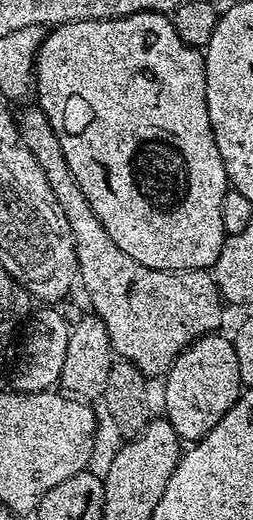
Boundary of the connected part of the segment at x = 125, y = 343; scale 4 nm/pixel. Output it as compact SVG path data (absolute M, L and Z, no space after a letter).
M39 108L32 109L33 110L23 111L21 116L19 114L19 117L16 119L17 128L21 131L23 144L27 144L31 156L35 156L35 160L39 164L43 176L47 176L47 184L51 184L51 192L55 192L55 200L59 200L59 208L63 208L63 216L67 216L67 224L71 224L71 236L75 244L79 282L80 285L85 285L85 290L89 293L89 302L93 305L90 306L92 313L96 314L99 320L103 322L104 327L107 328L107 336L110 337L110 348L112 353L116 355L118 359L129 361L145 376L164 376L168 374L169 367L173 365L174 358L176 358L185 347L190 346L195 339L202 338L205 334L212 334L222 329L221 317L224 316L224 308L226 309L226 307L223 305L220 288L216 284L214 275L210 273L209 270L156 270L155 268L147 268L147 264L139 264L139 260L131 260L131 256L127 256L127 252L123 252L119 248L119 244L115 244L115 240L111 240L111 236L107 236L107 228L103 228L103 224L99 224L99 216L95 216L91 204L87 204L87 196L83 196L83 188L79 188L79 184L71 172L71 168L67 168L67 156L63 156L63 148L59 148L59 136L55 136L55 128L51 128L51 124L42 110Z

